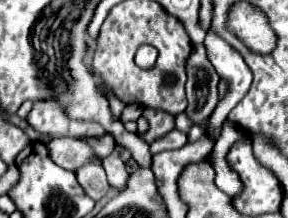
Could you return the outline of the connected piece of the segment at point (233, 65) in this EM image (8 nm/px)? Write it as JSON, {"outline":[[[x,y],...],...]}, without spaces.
{"outline":[[[211,29],[207,31],[207,37],[205,37],[205,49],[207,49],[207,57],[209,57],[211,65],[215,67],[219,77],[227,83],[225,97],[219,101],[215,113],[209,117],[207,137],[217,139],[219,127],[227,119],[229,111],[245,97],[247,89],[251,87],[253,77],[251,77],[251,69],[247,67],[243,57],[235,49],[231,49],[231,45],[227,45],[221,37],[215,37],[215,33],[211,33]]]}

